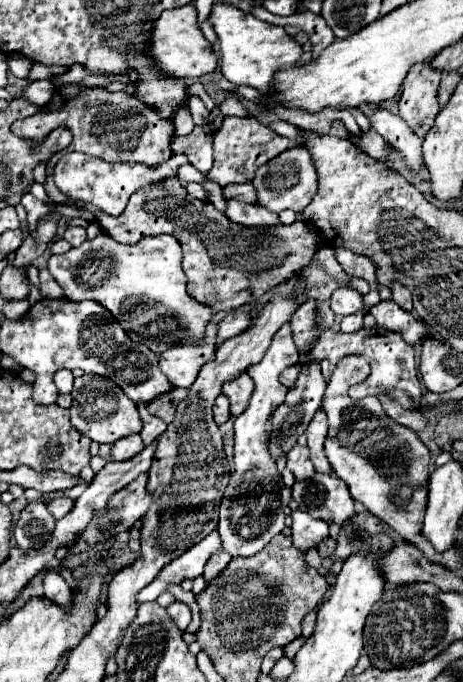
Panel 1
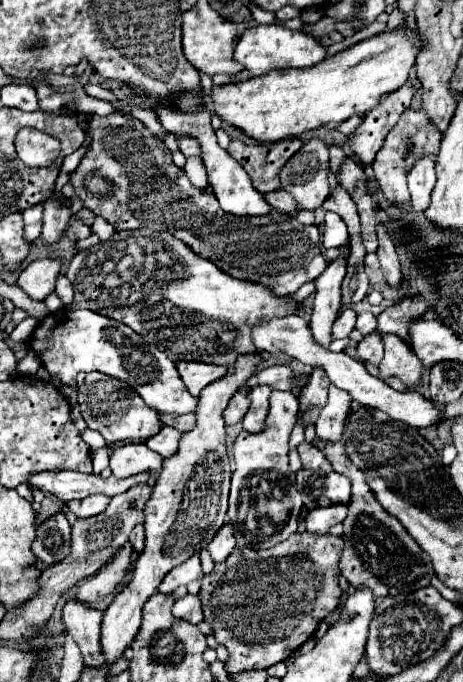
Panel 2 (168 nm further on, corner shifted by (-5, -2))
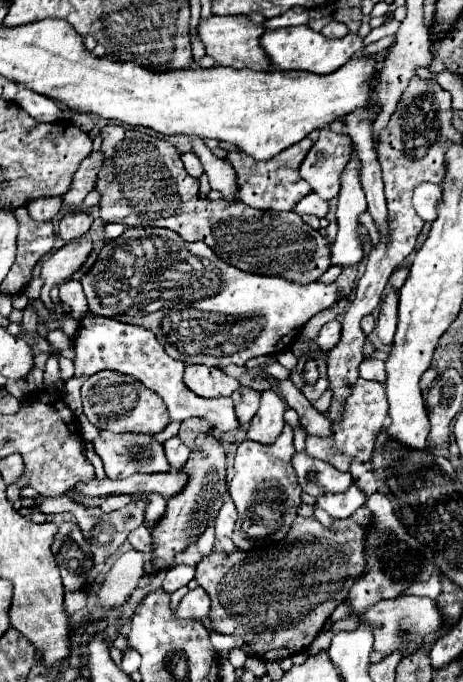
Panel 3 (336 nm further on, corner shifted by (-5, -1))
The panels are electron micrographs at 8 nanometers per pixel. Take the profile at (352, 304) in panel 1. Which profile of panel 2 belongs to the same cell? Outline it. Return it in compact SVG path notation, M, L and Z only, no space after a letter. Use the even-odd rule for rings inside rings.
M342 308L340 316L336 318L334 326L332 326L332 336L334 338L346 338L350 334L350 330L354 328L356 324L356 312L352 308Z

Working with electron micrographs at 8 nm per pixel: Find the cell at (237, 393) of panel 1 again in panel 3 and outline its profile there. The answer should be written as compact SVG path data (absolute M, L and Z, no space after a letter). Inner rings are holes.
M272 389L264 391L260 409L256 417L250 421L250 429L246 433L248 439L262 445L274 443L274 439L278 439L284 427L284 411L286 411L286 403L282 401L282 397Z

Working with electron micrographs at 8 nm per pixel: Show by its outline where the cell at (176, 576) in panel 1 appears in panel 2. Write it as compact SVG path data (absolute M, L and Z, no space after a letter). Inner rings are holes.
M194 554L194 556L190 556L184 564L176 566L174 570L170 570L170 572L164 576L158 592L170 594L170 592L174 592L178 586L188 586L190 582L194 582L194 580L198 580L198 578L202 578L202 568L200 568L200 556Z

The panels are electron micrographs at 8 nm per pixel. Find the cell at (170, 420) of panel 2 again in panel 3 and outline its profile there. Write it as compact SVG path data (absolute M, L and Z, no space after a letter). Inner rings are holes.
M192 417L192 419L182 421L182 427L180 427L178 437L182 439L182 443L184 443L188 449L196 451L196 437L198 437L198 435L206 435L208 431L212 431L212 425L206 423L206 419Z

